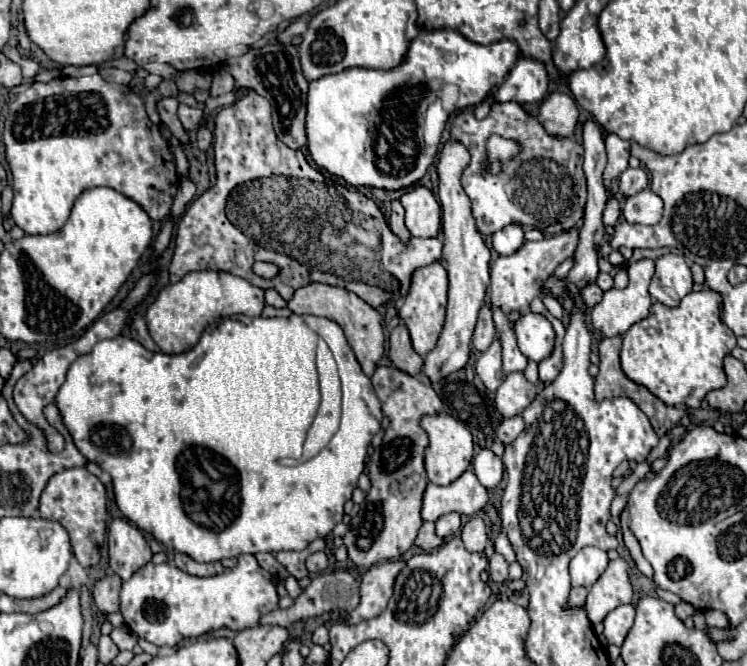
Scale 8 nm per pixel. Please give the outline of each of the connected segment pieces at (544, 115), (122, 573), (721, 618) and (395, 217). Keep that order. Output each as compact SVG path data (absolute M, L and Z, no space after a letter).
M552 92L538 108L538 122L552 136L572 136L578 122L578 108L568 94Z
M116 518L110 524L110 570L122 580L130 580L134 570L142 568L152 560L152 550L144 540L142 532L130 522Z
M710 610L710 612L706 612L706 626L708 626L708 628L712 628L712 626L722 628L722 626L726 626L726 622L728 622L728 618L726 618L726 614L722 614L720 610Z
M394 202L394 204L392 204L392 212L390 212L390 218L388 218L388 224L390 224L390 230L392 230L402 242L408 242L408 240L412 238L412 234L406 230L404 210L402 210L402 204L400 204L400 202Z

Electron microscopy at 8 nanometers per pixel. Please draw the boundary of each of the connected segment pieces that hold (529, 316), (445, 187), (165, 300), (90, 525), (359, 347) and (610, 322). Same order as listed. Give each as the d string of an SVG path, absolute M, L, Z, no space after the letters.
M526 312L514 324L514 332L518 338L518 348L528 360L542 362L542 358L548 358L550 350L554 350L554 330L544 316Z
M446 140L440 150L438 160L438 198L442 204L442 242L444 242L444 258L446 270L450 278L448 290L448 314L446 324L440 334L440 340L432 352L424 356L424 374L430 382L442 382L446 376L462 370L470 358L470 340L474 334L478 310L484 304L486 288L490 284L490 250L486 248L480 232L476 230L470 200L462 190L460 178L464 168L470 164L470 152L462 142Z
M190 272L180 282L166 286L160 290L156 302L146 312L146 322L150 336L160 346L164 354L182 354L182 350L190 350L194 342L202 336L202 330L212 322L228 316L228 314L262 314L264 290L252 286L248 280L232 276L228 272Z
M86 466L68 468L54 474L42 496L40 496L40 516L46 520L60 522L70 534L72 552L82 566L94 566L101 558L101 549L106 537L106 488Z
M314 282L314 284L302 286L294 292L294 296L288 302L288 308L294 314L314 314L314 316L324 316L328 320L334 320L344 330L344 336L346 336L350 348L354 350L356 360L360 362L364 374L366 376L374 374L378 360L384 354L384 332L382 332L382 324L380 324L380 314L370 304L366 304L362 298L358 298L356 294L352 294L344 288Z
M642 258L638 262L634 262L628 268L628 276L630 276L630 284L626 288L610 288L604 292L602 300L592 308L590 312L590 322L592 328L604 336L604 338L612 338L612 336L622 336L632 324L644 320L650 316L650 306L652 306L652 296L648 292L650 286L650 278L654 276L654 260L650 258Z

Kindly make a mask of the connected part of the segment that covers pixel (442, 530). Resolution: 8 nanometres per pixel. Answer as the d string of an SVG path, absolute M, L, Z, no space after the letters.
M444 514L436 520L436 534L440 538L450 538L462 528L462 520L458 514Z

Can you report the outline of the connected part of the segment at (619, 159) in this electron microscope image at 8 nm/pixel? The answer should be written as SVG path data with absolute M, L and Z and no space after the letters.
M616 134L606 136L606 154L608 154L608 164L604 170L604 186L610 190L610 184L614 178L620 176L622 170L628 168L628 158L630 158L630 142L622 140Z

